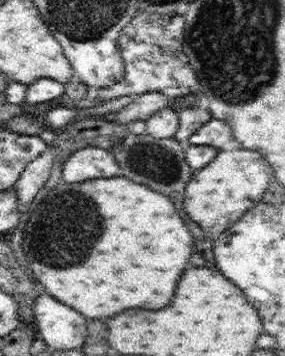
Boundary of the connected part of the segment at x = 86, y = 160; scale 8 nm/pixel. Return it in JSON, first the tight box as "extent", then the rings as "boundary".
{"extent":[61,146,120,183],"boundary":[[[88,146],[70,155],[62,165],[61,176],[66,183],[76,183],[94,177],[114,177],[118,171],[120,167],[112,153],[101,147]]]}

